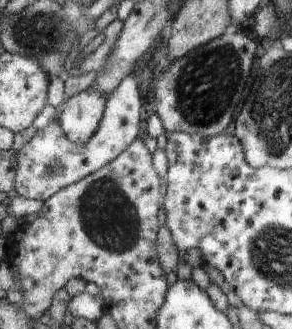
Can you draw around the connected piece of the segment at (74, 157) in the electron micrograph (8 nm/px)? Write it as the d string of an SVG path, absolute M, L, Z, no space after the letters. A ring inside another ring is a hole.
M132 76L125 78L121 87L110 96L102 127L87 145L77 145L69 139L63 113L65 110L60 109L58 116L46 128L38 130L37 135L20 149L20 166L16 177L19 196L46 202L66 187L107 167L123 151L127 151L140 138L143 125L143 95L139 89L139 80Z

